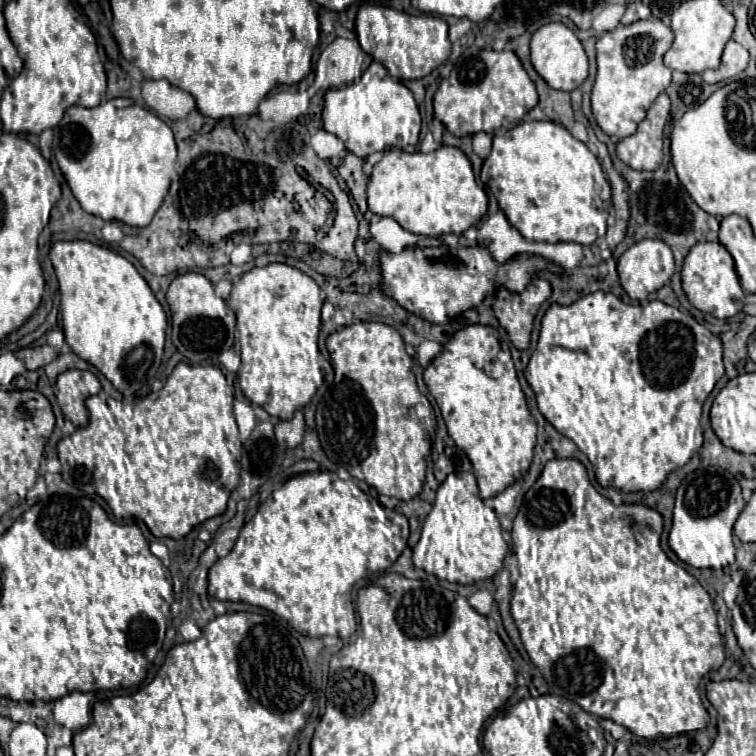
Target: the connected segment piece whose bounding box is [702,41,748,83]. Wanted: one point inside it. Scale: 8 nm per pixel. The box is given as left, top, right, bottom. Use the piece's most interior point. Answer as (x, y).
(735, 58)

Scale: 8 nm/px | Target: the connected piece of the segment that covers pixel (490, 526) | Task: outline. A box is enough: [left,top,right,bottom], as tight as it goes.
[414,471,508,585]

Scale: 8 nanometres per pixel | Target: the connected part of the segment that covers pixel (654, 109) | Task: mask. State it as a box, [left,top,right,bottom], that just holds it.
[616,93,670,171]

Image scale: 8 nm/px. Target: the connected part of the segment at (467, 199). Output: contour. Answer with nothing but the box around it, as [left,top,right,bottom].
[368,147,488,237]

